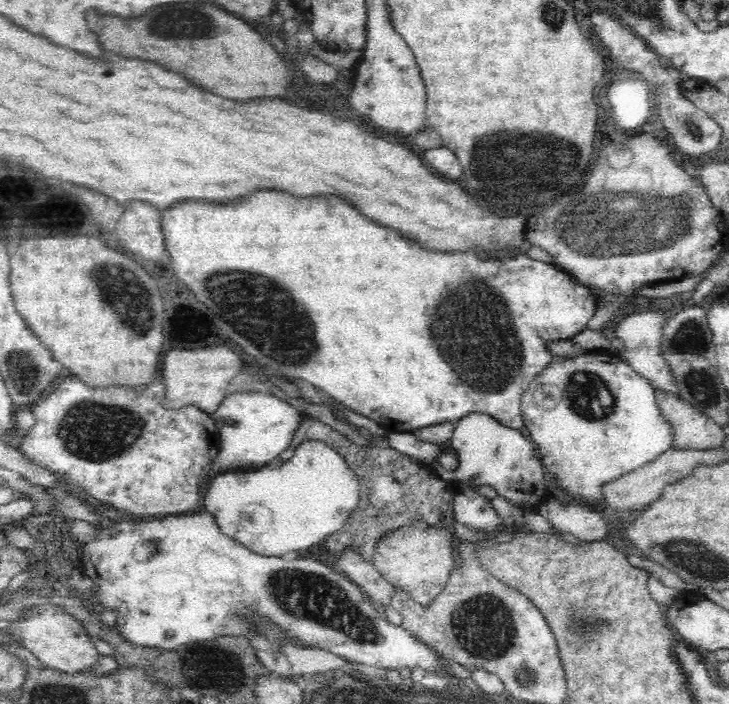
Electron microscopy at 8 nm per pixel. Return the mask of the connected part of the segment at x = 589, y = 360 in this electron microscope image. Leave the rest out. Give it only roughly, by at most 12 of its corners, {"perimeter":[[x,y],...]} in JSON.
{"perimeter":[[615,353],[550,363],[521,401],[549,478],[586,506],[673,448]]}

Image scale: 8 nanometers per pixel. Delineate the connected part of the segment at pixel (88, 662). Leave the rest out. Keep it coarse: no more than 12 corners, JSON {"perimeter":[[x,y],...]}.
{"perimeter":[[34,607],[6,629],[45,665],[93,668],[98,651],[75,617]]}

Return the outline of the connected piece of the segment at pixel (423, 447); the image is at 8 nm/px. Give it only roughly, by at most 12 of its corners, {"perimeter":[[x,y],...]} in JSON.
{"perimeter":[[389,431],[388,446],[414,461],[436,466],[440,444],[414,433]]}

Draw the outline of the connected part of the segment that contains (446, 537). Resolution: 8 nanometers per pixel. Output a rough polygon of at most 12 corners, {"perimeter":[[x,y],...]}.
{"perimeter":[[448,527],[386,533],[371,564],[429,608],[457,566]]}

